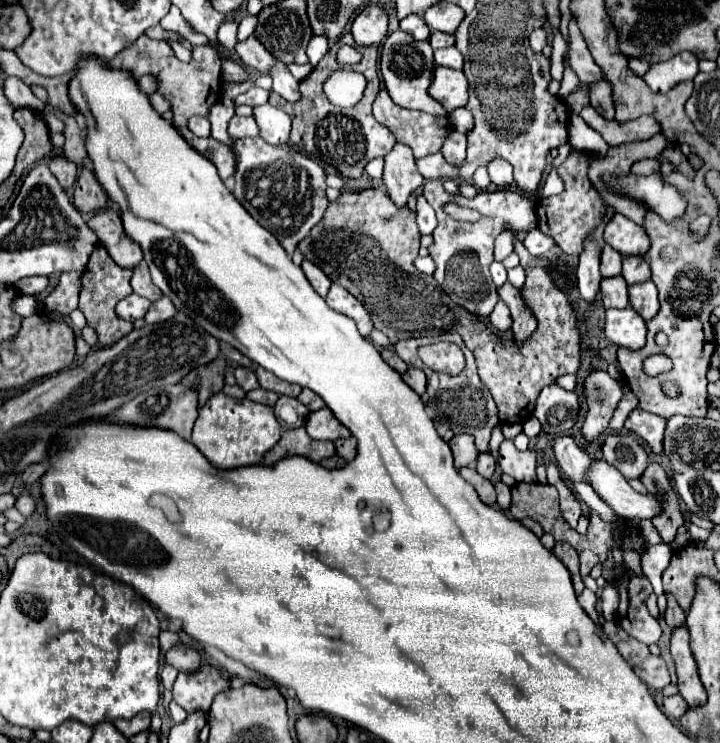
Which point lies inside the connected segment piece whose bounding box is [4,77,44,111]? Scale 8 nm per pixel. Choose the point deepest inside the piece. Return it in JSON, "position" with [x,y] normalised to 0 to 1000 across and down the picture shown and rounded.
{"position":[28,128]}

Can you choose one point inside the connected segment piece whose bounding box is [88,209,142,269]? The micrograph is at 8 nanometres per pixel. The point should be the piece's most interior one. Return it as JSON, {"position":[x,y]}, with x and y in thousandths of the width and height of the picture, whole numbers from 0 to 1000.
{"position":[147,301]}

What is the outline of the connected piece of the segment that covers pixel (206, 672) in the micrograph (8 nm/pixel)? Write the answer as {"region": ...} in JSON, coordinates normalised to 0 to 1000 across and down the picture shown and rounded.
{"region":[[[281,895],[269,906],[247,906],[239,938],[256,957],[281,957],[286,962],[294,941],[303,933],[311,933],[314,927],[319,927],[319,917],[308,908],[308,903],[294,895]]]}

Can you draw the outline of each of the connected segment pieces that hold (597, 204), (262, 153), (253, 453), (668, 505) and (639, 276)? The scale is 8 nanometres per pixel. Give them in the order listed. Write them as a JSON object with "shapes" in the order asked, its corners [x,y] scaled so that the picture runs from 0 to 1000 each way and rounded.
{"shapes":[[[[792,206],[792,211],[775,225],[775,236],[783,244],[783,257],[772,265],[758,265],[747,271],[744,289],[747,289],[747,306],[767,316],[767,322],[775,327],[775,332],[783,341],[806,341],[811,335],[811,322],[839,297],[839,276],[825,254],[825,249],[817,241],[817,222],[825,211],[817,206]]],[[[364,184],[322,187],[322,203],[328,209],[325,265],[389,324],[400,343],[406,343],[414,327],[453,287],[453,230],[436,214],[411,203],[403,192],[381,198]]],[[[311,526],[294,532],[289,542],[278,550],[269,569],[267,596],[278,610],[303,631],[325,631],[339,626],[358,626],[372,604],[378,604],[389,591],[389,569],[381,561],[378,548],[353,542],[347,537],[325,537]]],[[[936,661],[922,669],[925,669],[922,688],[917,688],[917,693],[911,693],[911,699],[906,699],[906,704],[914,712],[919,728],[931,731],[936,725],[936,720],[940,719],[942,709],[950,704],[950,693],[944,688],[944,674]]],[[[889,343],[867,346],[867,354],[864,354],[864,373],[869,376],[872,384],[900,378],[900,376],[903,376],[903,359],[900,359],[897,349],[889,346]]]]}

